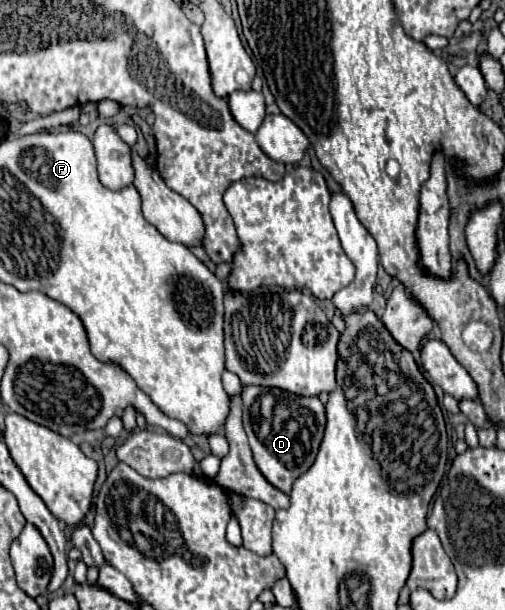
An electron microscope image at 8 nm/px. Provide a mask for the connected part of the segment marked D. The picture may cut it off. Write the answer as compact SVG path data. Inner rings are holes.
M257 385L243 387L241 397L243 427L247 431L255 463L271 485L275 485L283 493L289 493L293 481L313 465L319 453L327 423L325 405L319 401L319 397L299 397L283 389L269 389ZM265 419L269 419L269 425L265 425Z

